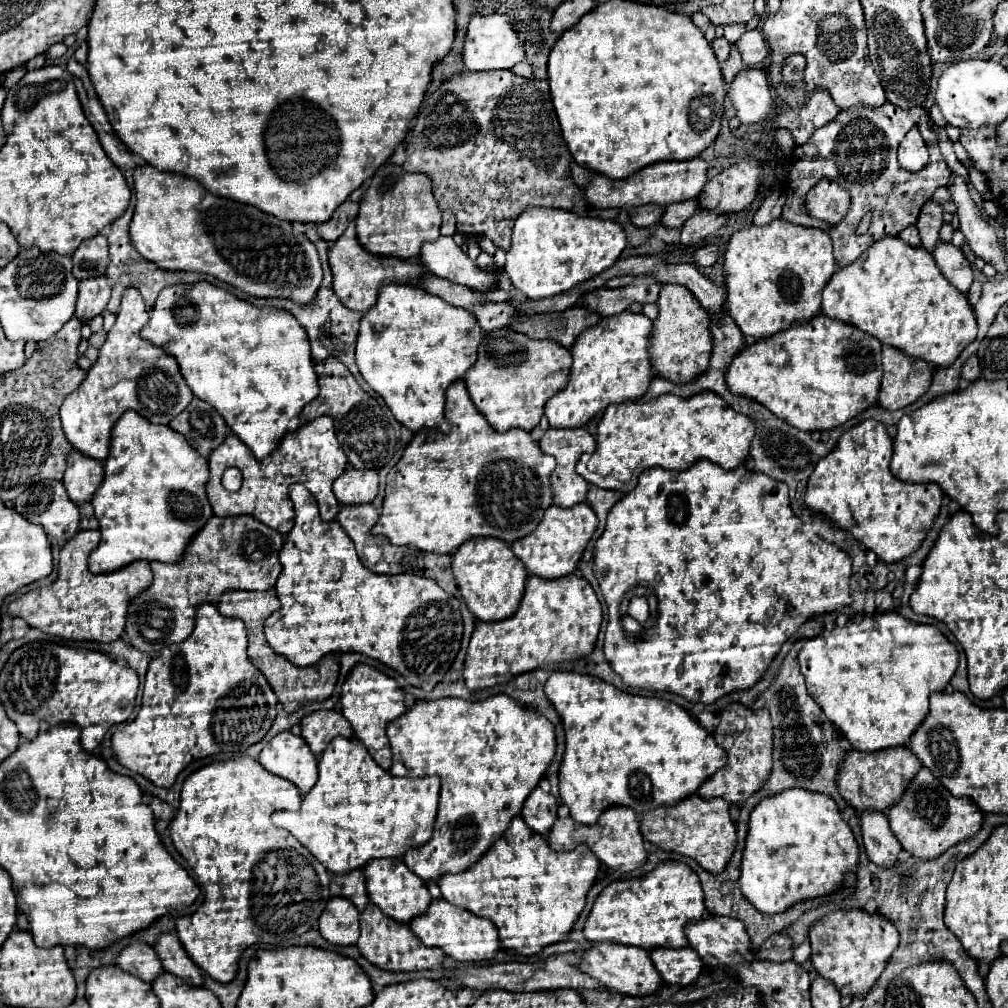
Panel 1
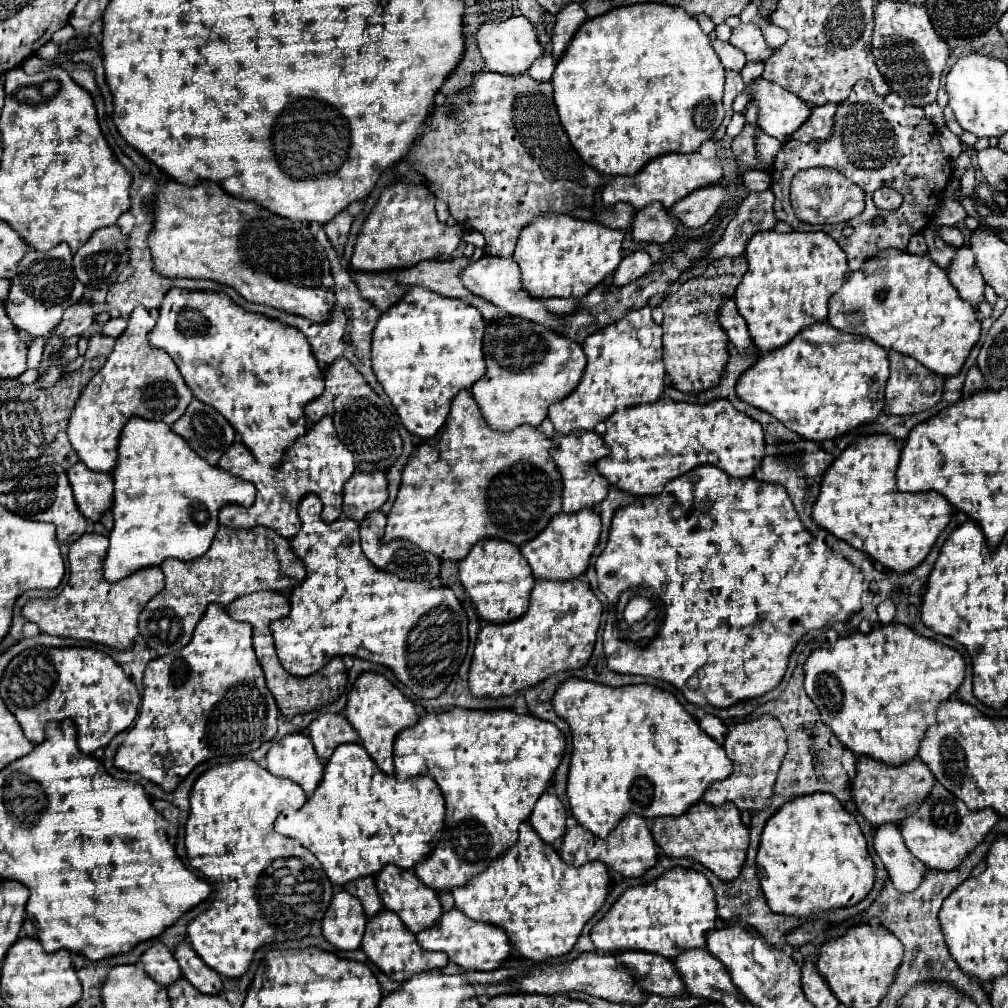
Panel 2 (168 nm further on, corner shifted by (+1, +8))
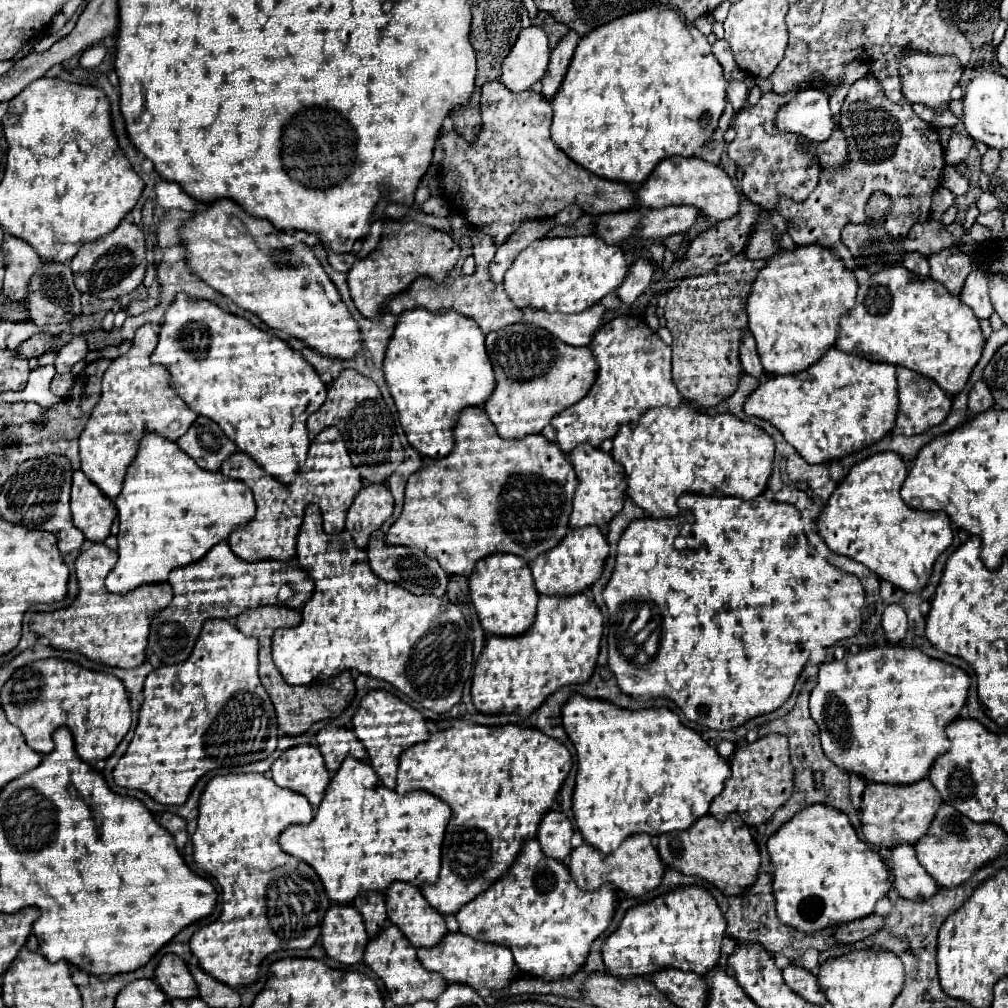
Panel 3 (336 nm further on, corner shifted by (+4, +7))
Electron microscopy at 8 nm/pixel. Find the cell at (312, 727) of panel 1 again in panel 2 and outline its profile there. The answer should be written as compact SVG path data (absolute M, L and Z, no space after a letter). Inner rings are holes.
M319 714L307 728L317 756L327 762L333 750L345 742L359 742L357 732L341 714Z

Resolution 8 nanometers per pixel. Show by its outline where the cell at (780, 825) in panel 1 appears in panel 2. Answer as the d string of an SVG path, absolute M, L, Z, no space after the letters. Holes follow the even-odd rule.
M805 794L805 798L793 798L793 802L785 802L785 806L781 806L781 810L777 810L763 826L763 834L759 840L759 850L757 850L757 880L759 886L765 894L765 900L769 904L769 908L777 914L789 914L789 916L815 916L821 910L829 910L829 908L841 908L841 906L853 906L859 900L863 900L867 896L867 892L873 886L873 860L867 852L867 840L857 824L857 820L843 808L843 804L833 798L831 794Z

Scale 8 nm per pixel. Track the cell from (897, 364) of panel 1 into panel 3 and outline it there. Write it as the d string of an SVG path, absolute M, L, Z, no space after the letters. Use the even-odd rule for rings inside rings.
M898 367L898 397L900 397L900 411L896 427L902 435L920 435L922 431L940 425L952 407L952 397L946 395L932 379L918 375L906 367Z

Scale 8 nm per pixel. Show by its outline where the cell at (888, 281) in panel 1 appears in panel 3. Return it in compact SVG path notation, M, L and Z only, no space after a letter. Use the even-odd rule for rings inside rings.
M902 265L872 275L858 289L856 307L842 317L836 341L840 351L896 367L908 367L934 379L948 395L958 395L976 367L984 337L978 317L934 279L916 279Z

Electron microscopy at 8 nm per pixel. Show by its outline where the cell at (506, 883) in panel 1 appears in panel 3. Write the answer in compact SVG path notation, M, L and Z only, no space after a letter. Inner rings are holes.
M526 841L522 845L522 853L514 861L514 865L506 871L506 875L496 881L488 891L480 893L474 901L464 905L456 919L460 923L460 931L470 935L482 943L506 945L514 953L514 961L518 969L530 977L540 977L544 981L558 981L572 977L584 963L592 949L592 943L610 927L614 917L614 885L604 883L598 891L586 893L576 887L564 863L542 855L538 841Z

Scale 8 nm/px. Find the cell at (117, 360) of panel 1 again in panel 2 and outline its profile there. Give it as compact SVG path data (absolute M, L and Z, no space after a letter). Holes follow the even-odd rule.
M137 304L127 318L125 332L115 340L115 348L109 354L105 366L87 382L81 390L81 398L75 402L69 422L67 436L79 460L97 472L111 472L117 462L117 440L131 416L147 420L161 420L169 426L179 420L193 400L193 392L185 386L177 366L167 358L163 350L151 348L147 332L155 326L151 312Z

